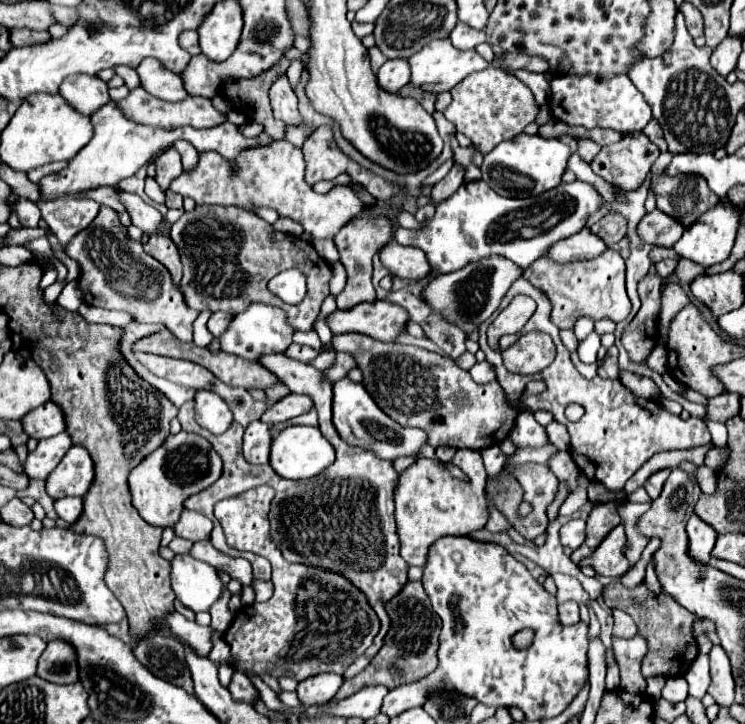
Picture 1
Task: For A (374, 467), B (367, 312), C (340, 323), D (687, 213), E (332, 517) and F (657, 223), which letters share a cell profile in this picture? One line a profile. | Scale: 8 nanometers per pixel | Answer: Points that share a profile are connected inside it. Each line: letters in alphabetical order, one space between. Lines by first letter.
A E
B C
D
F

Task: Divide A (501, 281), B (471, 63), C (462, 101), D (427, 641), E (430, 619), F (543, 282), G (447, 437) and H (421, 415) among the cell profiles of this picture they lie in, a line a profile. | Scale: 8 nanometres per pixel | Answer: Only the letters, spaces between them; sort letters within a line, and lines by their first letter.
A
B
C
D E
F
G H

